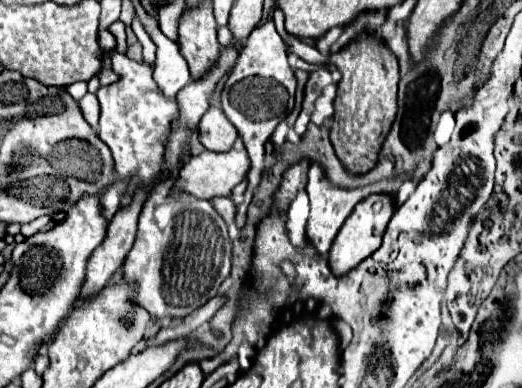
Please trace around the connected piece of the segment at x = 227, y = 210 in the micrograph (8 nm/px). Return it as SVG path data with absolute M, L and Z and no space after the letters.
M212 198L212 204L214 208L220 212L220 216L224 218L226 224L232 224L234 222L234 216L236 216L236 206L230 198Z

